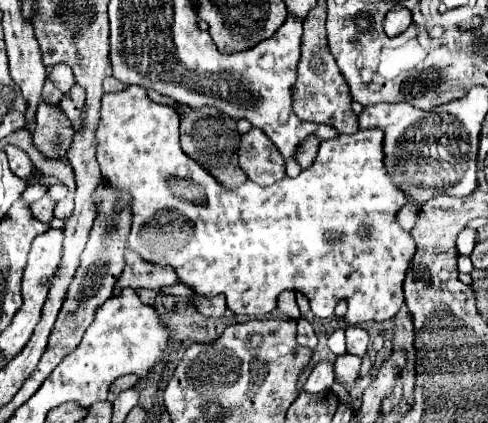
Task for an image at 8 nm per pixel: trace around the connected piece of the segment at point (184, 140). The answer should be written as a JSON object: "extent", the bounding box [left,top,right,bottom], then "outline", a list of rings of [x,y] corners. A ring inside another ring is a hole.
{"extent":[177,104,247,188],"outline":[[[177,104],[177,110],[181,112],[181,148],[187,156],[191,156],[197,164],[207,168],[217,182],[221,182],[225,188],[237,188],[241,186],[247,176],[239,166],[237,160],[237,148],[239,148],[239,132],[233,118],[221,114],[213,106],[203,108],[189,108],[185,104]]]}

